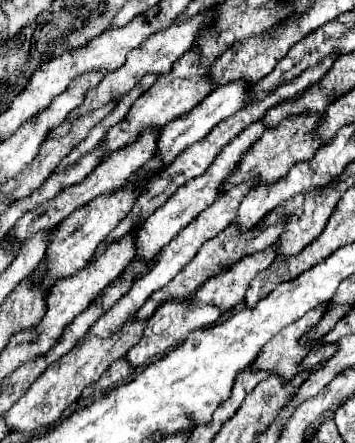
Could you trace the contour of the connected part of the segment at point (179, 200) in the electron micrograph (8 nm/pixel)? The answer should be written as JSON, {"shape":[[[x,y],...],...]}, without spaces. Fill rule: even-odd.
{"shape":[[[257,120],[255,124],[247,126],[235,140],[231,140],[231,144],[227,144],[227,148],[223,148],[223,152],[219,152],[219,156],[213,160],[211,168],[207,168],[207,172],[203,172],[203,176],[197,176],[195,180],[189,180],[187,184],[183,184],[175,196],[171,196],[171,200],[167,200],[167,204],[163,204],[163,208],[157,208],[141,226],[141,230],[137,230],[137,256],[151,260],[155,258],[163,246],[167,246],[173,236],[179,234],[179,230],[183,230],[189,222],[193,222],[207,206],[211,206],[217,196],[223,192],[223,184],[227,182],[227,178],[237,170],[243,154],[259,140],[259,136],[267,130],[267,126],[263,124],[263,120]]]}

